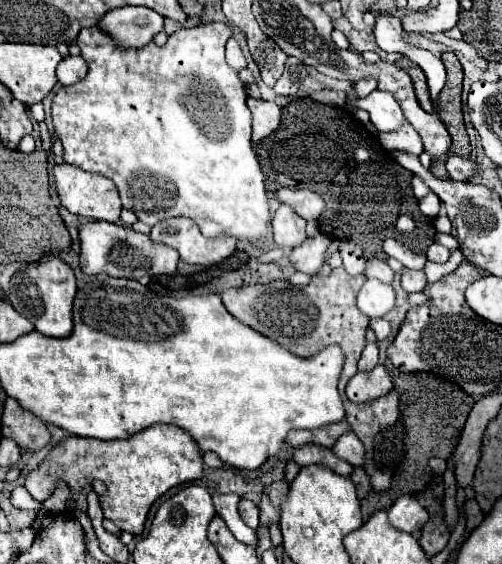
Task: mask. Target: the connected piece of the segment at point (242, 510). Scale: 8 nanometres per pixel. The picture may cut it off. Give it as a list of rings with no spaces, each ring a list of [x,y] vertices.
[[[241,499],[239,503],[239,515],[241,519],[251,527],[251,529],[257,529],[259,527],[259,507],[249,501],[249,499]]]

